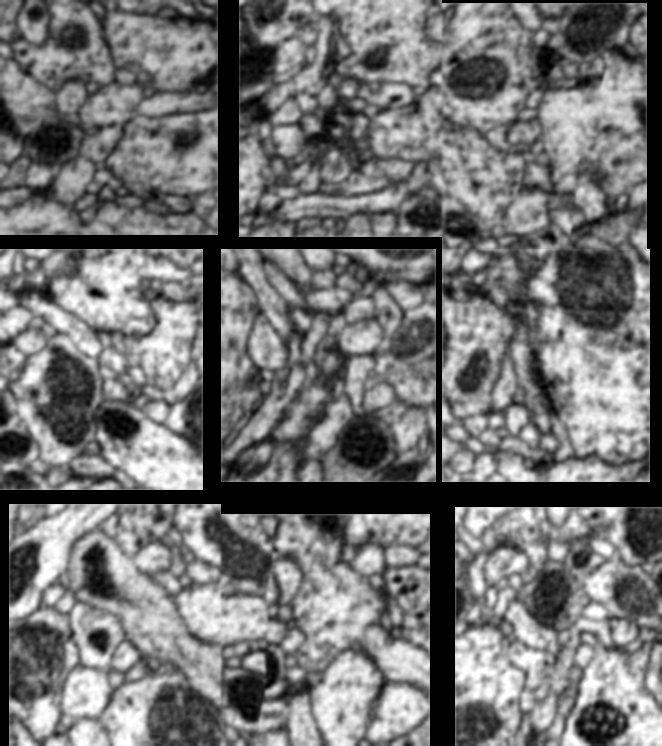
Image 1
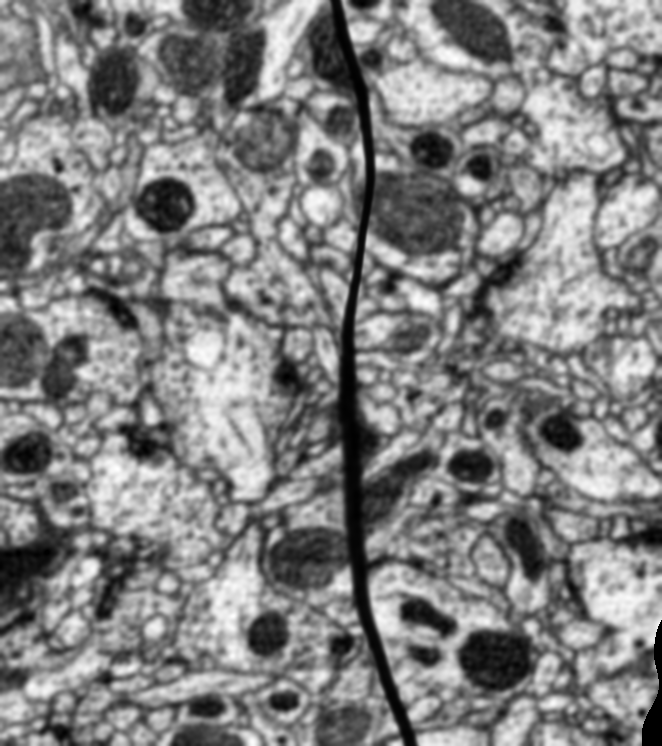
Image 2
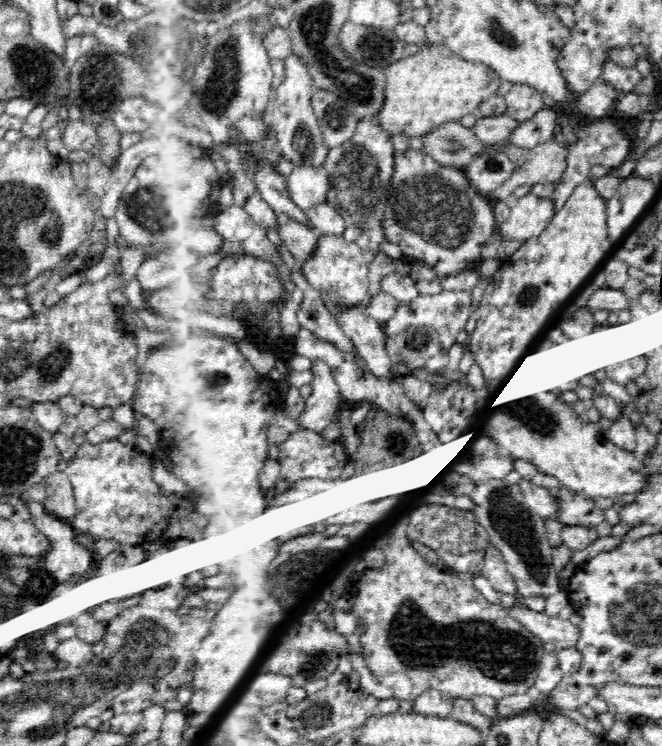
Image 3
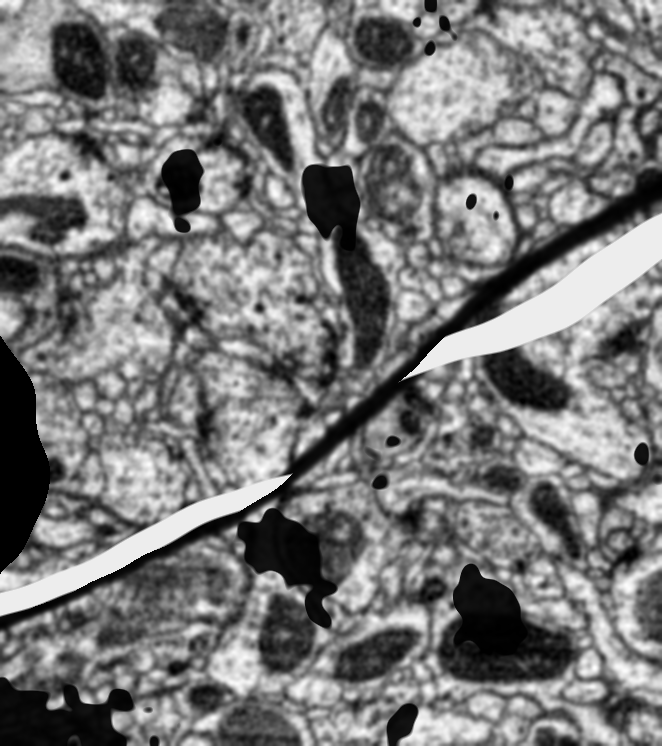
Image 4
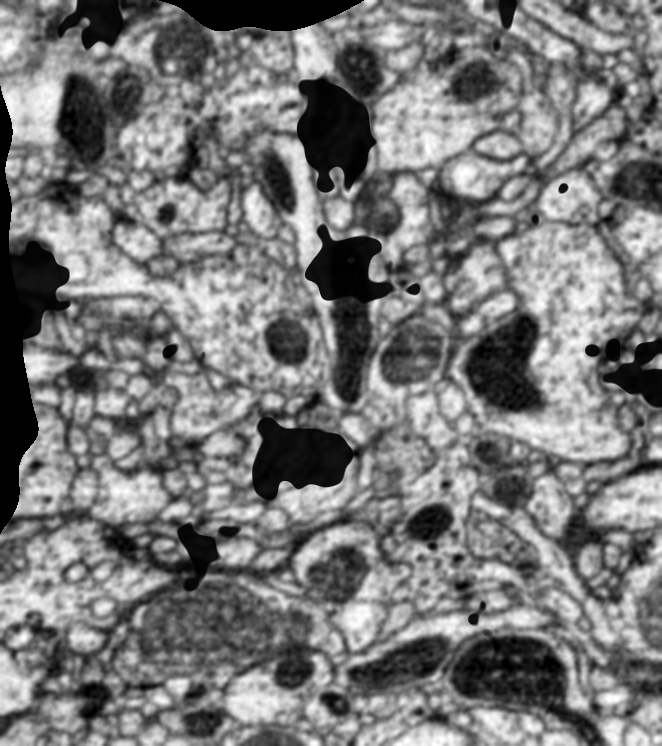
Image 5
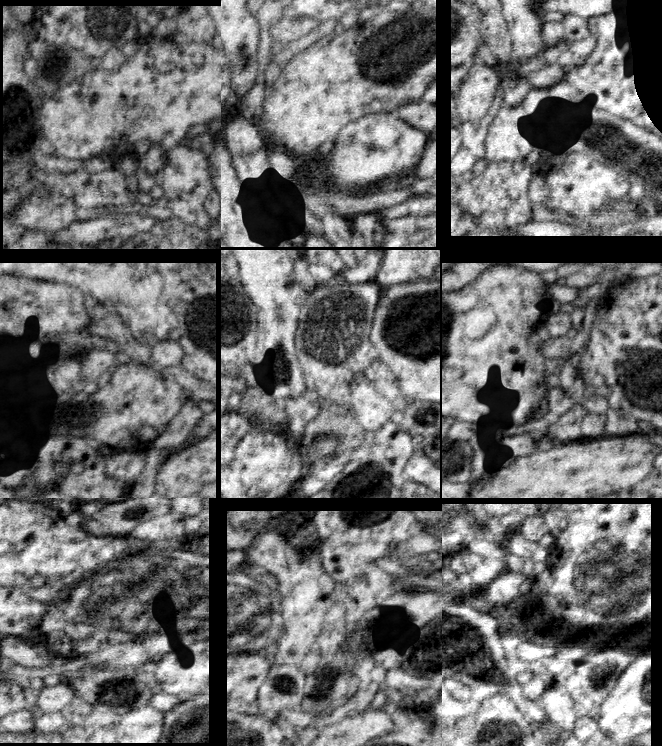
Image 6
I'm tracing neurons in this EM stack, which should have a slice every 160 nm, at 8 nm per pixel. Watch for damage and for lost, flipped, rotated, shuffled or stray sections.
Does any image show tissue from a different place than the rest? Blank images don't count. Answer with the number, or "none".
none

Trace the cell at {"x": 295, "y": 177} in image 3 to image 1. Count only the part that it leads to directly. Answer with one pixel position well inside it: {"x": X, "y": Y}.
{"x": 88, "y": 736}

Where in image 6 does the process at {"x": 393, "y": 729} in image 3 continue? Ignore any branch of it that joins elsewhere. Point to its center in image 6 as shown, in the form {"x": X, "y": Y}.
{"x": 336, "y": 743}

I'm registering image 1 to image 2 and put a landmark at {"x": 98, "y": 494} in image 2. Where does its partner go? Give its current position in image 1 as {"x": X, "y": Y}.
{"x": 311, "y": 3}

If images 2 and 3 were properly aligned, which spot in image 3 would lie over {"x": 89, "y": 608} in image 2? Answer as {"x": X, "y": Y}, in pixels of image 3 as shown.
{"x": 99, "y": 634}

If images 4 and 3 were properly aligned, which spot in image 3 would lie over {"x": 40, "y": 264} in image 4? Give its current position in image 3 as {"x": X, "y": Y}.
{"x": 12, "y": 296}

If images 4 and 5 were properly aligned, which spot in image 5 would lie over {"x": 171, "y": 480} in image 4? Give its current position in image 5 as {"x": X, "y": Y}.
{"x": 167, "y": 496}

